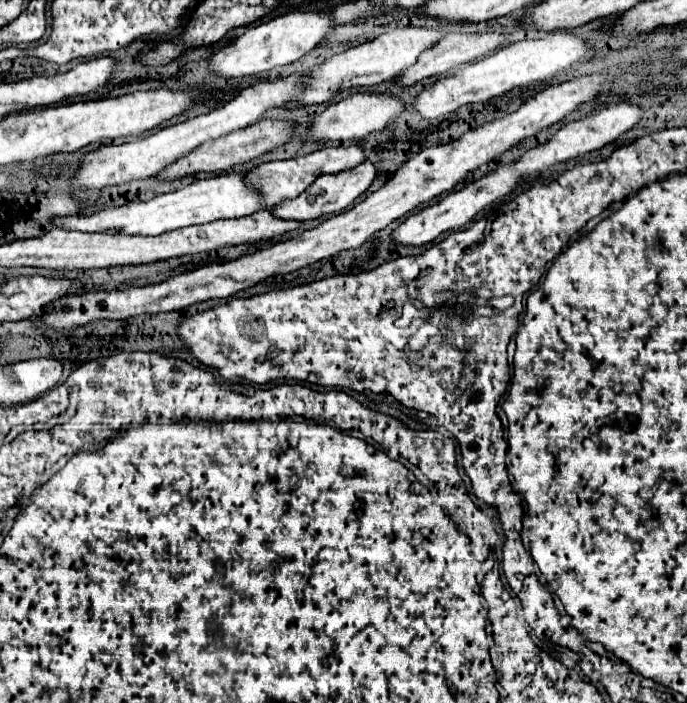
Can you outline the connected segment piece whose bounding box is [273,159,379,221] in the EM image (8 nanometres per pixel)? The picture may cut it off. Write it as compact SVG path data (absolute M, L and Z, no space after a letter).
M367 159L363 163L359 163L353 169L345 169L341 173L333 173L333 175L321 175L317 177L317 181L307 189L307 193L301 193L301 197L281 203L273 209L275 217L281 219L295 219L295 221L309 221L309 219L317 219L321 215L327 213L339 213L343 209L347 209L361 193L365 193L369 189L369 185L373 183L373 179L379 175L379 169Z

